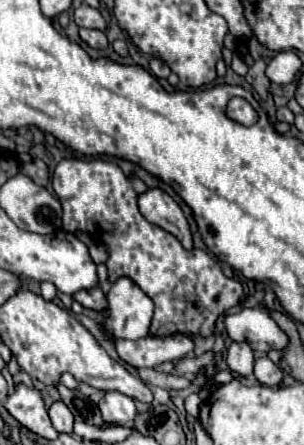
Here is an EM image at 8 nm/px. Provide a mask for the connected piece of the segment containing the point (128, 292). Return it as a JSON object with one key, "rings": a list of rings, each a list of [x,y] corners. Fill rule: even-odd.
{"rings":[[[121,277],[107,293],[107,307],[103,309],[103,337],[109,343],[117,339],[141,339],[147,337],[153,317],[151,299],[141,289]]]}

